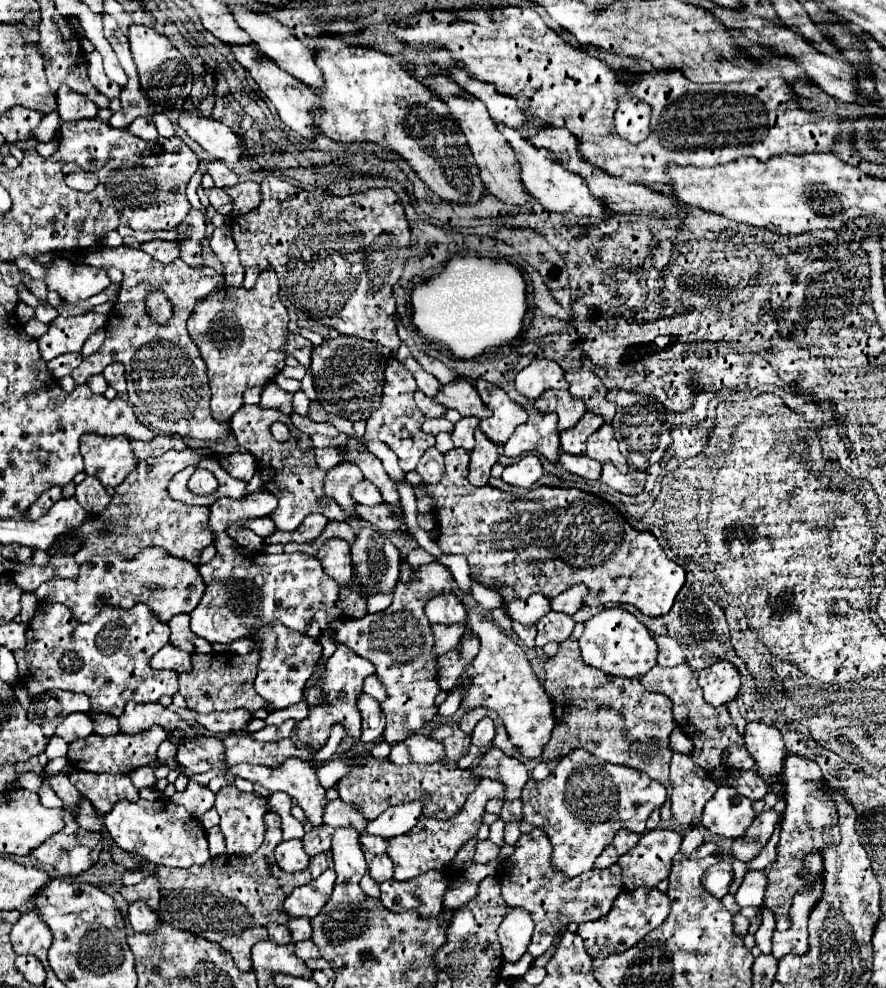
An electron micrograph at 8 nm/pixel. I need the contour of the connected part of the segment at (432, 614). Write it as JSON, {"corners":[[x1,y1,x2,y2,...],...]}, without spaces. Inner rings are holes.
{"corners":[[439,594,435,598,431,598,427,602,427,618,431,624,443,624,443,626,451,626,451,624,461,624,467,616,465,606,457,600,457,596,451,594]]}

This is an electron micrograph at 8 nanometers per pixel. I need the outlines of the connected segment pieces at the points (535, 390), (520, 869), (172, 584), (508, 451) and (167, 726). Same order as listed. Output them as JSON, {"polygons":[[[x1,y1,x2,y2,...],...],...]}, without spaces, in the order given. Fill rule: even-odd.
{"polygons":[[[535,358,515,378,515,390,533,400,539,398,547,388,555,388,555,390,569,388,563,368,553,360]],[[535,828,533,832,523,834,517,840,515,854,497,872,497,878,501,880,503,900,507,902,507,906,525,908,535,922,533,938,527,950,533,958,541,956,551,946,555,934,565,930,567,924,571,922,583,924,583,922,599,920,601,916,605,916,611,910,613,900,623,888,621,868,617,864,603,870,593,868,589,872,579,874,577,878,565,878,563,874,551,868,549,858,551,858,549,838,545,832]],[[143,548,135,558,127,560,123,554,93,556,81,564,77,580,53,579,37,588,35,596,41,606,51,602,65,604,77,622,89,622,99,614,99,602,111,608,131,610,135,604,147,604,163,622,169,622,177,614,191,614,203,596,205,584,195,564,167,554,163,548]],[[529,410,527,422,515,428,515,432,503,444,503,454,507,458,519,458,531,452,545,456,551,462,557,462,559,430,555,414,539,414,537,410]],[[129,702,125,706,125,712,119,716,119,730,127,734,137,734,139,730,143,732,145,728,151,726,161,726,167,734,173,732,183,732,185,740,197,740,199,730,193,728,189,722,185,722,177,712,171,708,163,708,161,704,135,704]]]}

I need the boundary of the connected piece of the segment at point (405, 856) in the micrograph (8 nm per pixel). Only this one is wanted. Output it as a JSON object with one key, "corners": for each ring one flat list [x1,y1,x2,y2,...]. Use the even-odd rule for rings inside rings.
{"corners":[[483,778,483,782,469,794,469,798,463,804,461,812,455,814,451,820,435,820,435,818,421,816,419,824,413,826,407,834,401,834,401,836,395,836,395,838,387,840,389,842,387,856,393,860,393,866,395,866,393,878,395,880,411,880,411,878,415,878,415,876,419,876,419,874,423,874,423,872,427,872,431,868,437,868,437,870,441,870,445,874,451,874,451,878,457,878,457,874,453,874,451,862,453,862,457,850,467,840,477,836,477,830,483,824,485,804,491,798,503,800,503,782]]}

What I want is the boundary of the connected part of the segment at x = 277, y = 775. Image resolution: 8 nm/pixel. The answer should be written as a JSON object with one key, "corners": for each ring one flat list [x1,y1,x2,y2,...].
{"corners":[[287,758,287,762,283,762,279,768,271,768,271,766,253,766,253,764,237,764,237,766,231,766,229,770,221,770,219,772,221,776,239,776,239,778,245,778,253,784,259,784,263,786,265,790,269,792,275,792,275,790,283,790,287,792,291,798,295,798,299,802,299,806,303,808,305,816,309,818,309,822,313,826,319,826,321,824,321,814,323,814,323,806,327,804,327,798,325,798,325,788,319,784,317,780,317,774,315,774,315,768,309,760,301,760,301,758]]}

